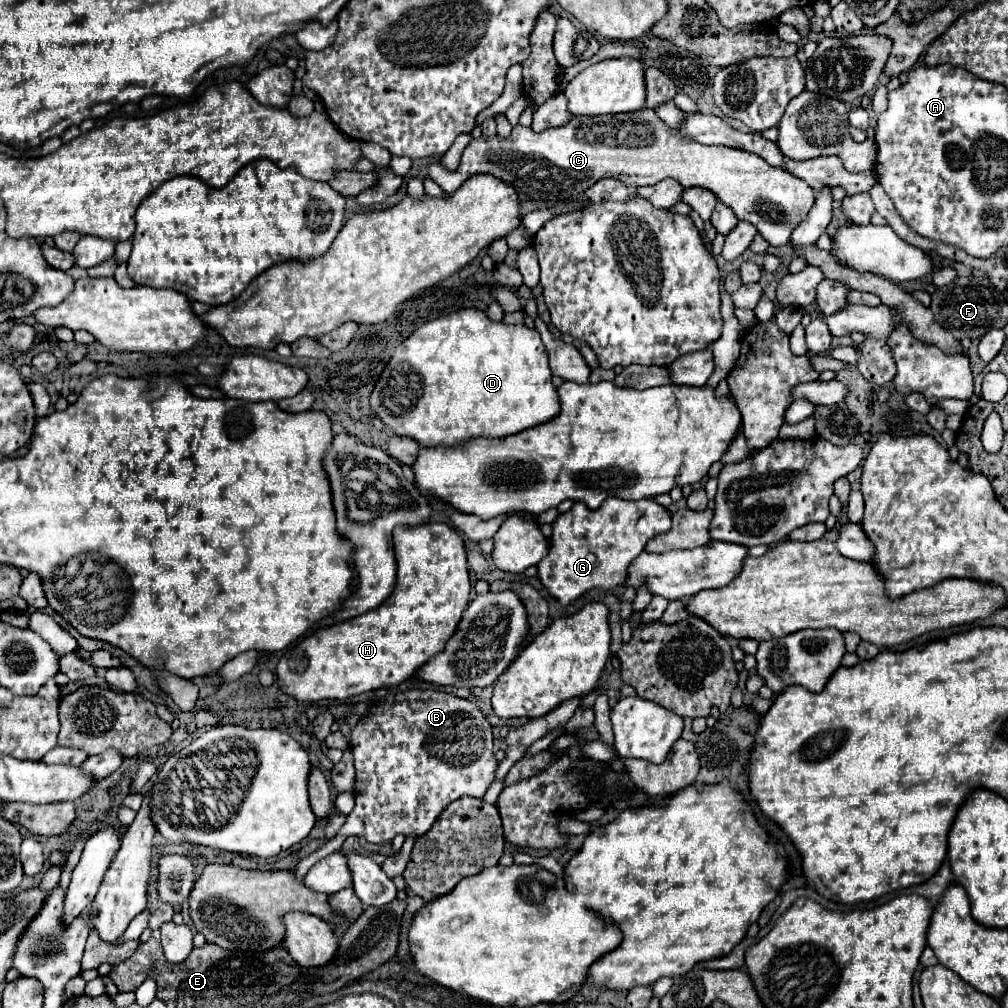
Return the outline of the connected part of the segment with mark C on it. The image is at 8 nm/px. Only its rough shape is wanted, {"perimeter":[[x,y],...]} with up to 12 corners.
{"perimeter":[[651,108],[479,136],[447,194],[491,172],[541,202],[601,178],[673,178],[771,246],[815,202],[751,152],[685,140]]}

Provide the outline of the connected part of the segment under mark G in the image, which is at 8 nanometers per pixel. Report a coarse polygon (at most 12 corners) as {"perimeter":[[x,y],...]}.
{"perimeter":[[653,498],[575,502],[553,522],[543,586],[563,604],[621,590],[671,528]]}

